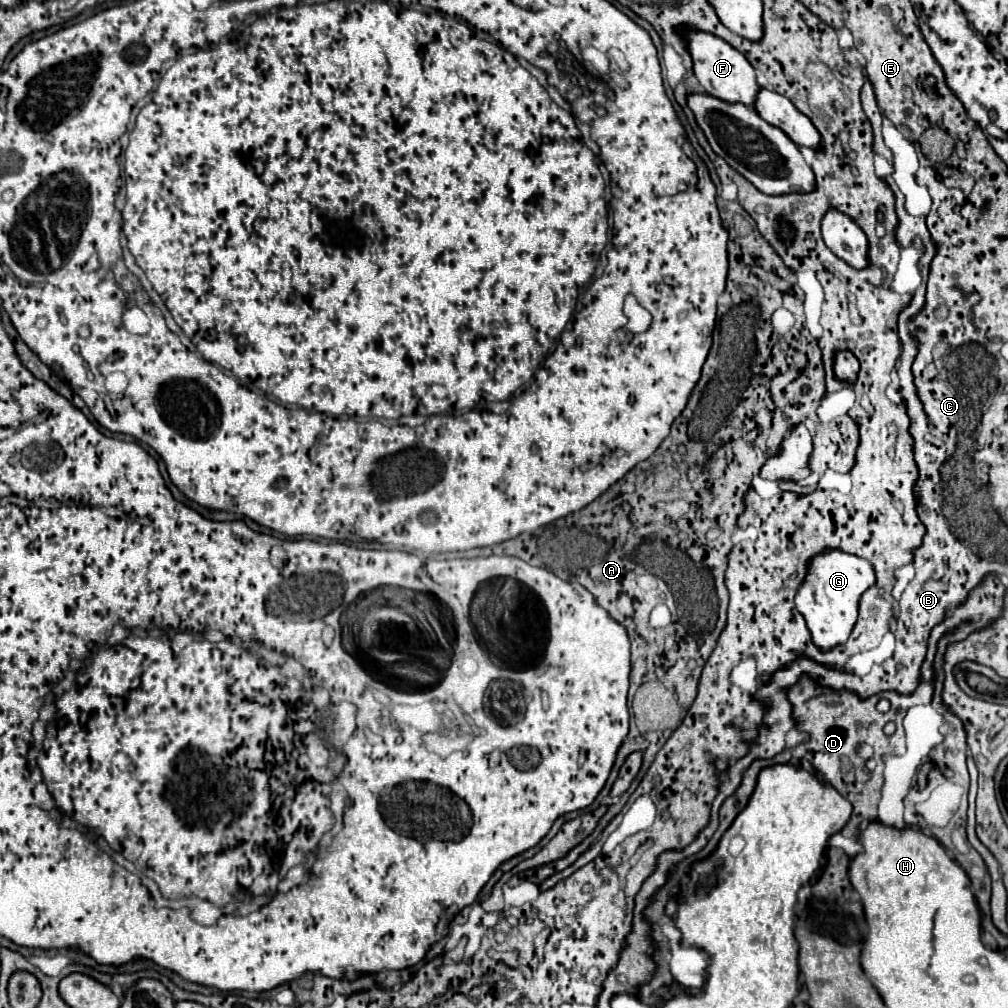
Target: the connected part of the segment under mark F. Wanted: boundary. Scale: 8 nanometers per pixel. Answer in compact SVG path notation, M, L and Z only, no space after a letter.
M689 31L687 39L689 39L689 51L693 55L695 77L701 83L701 87L709 95L713 95L725 103L743 103L747 107L753 107L755 97L761 89L761 85L757 83L753 65L721 37L715 37L715 35L709 35L703 31Z

